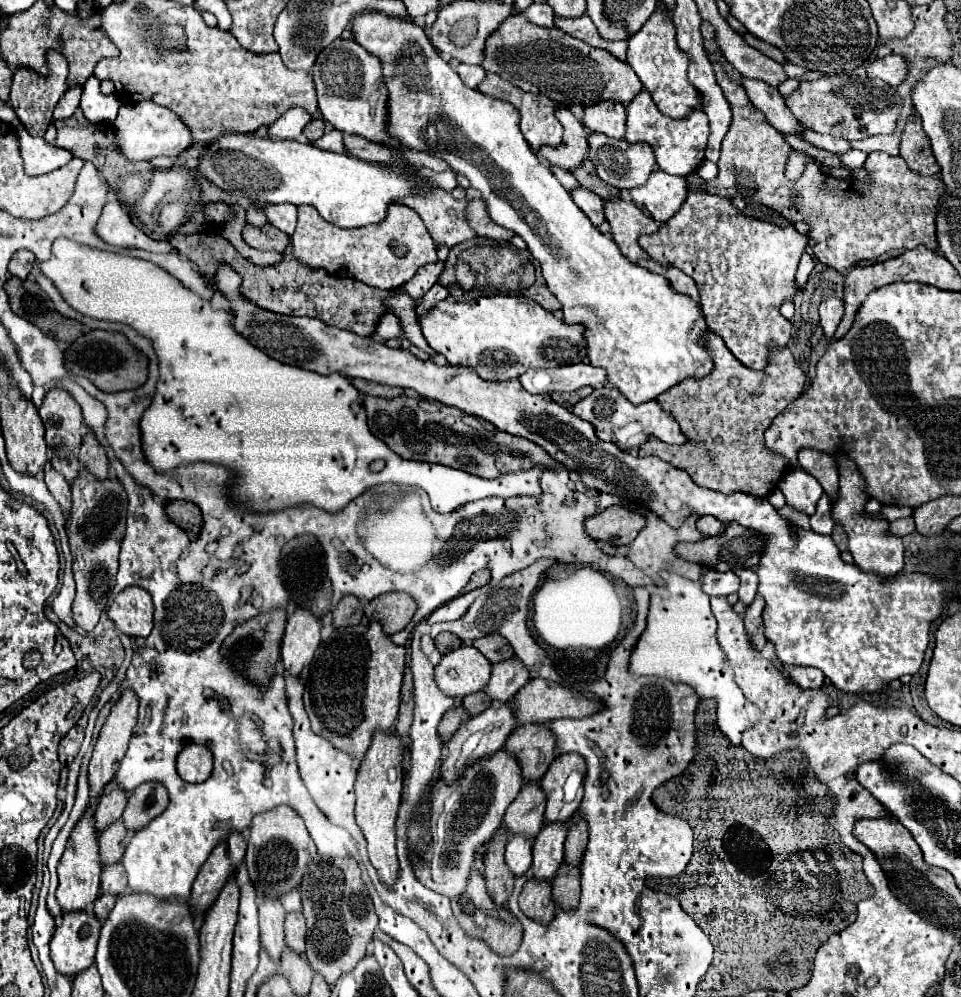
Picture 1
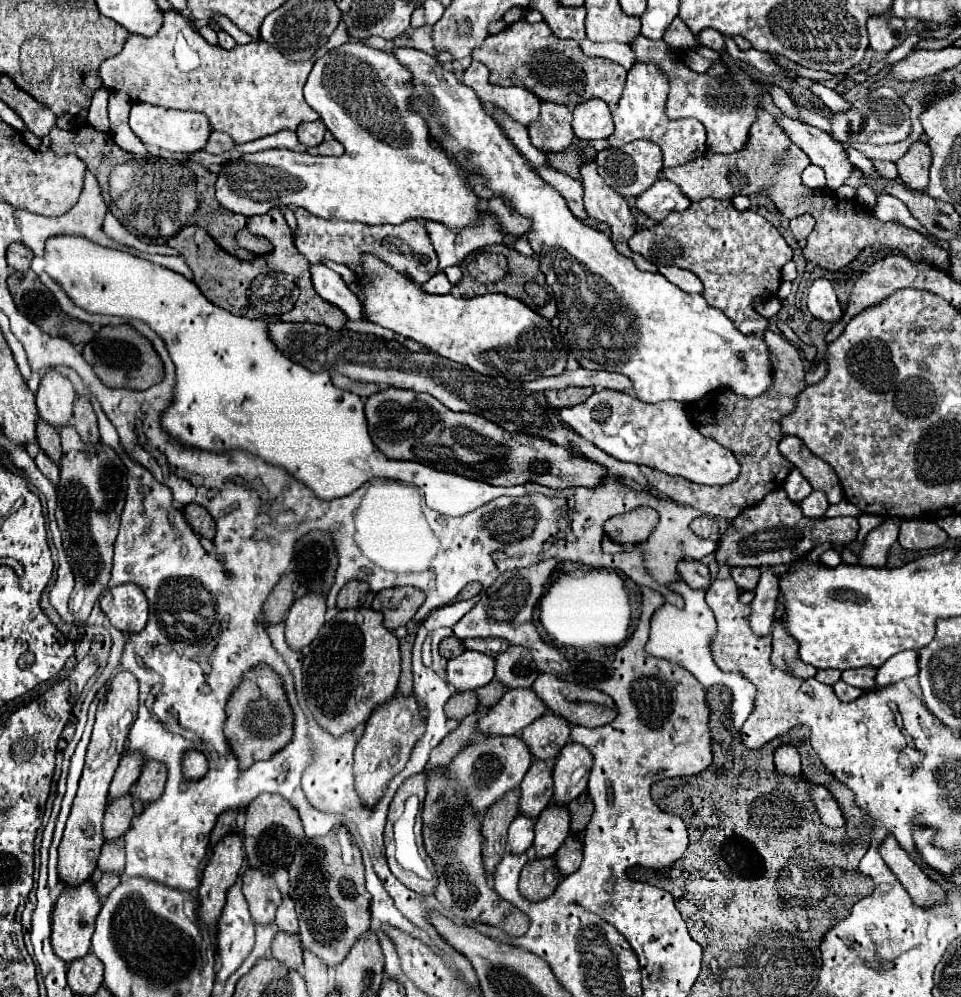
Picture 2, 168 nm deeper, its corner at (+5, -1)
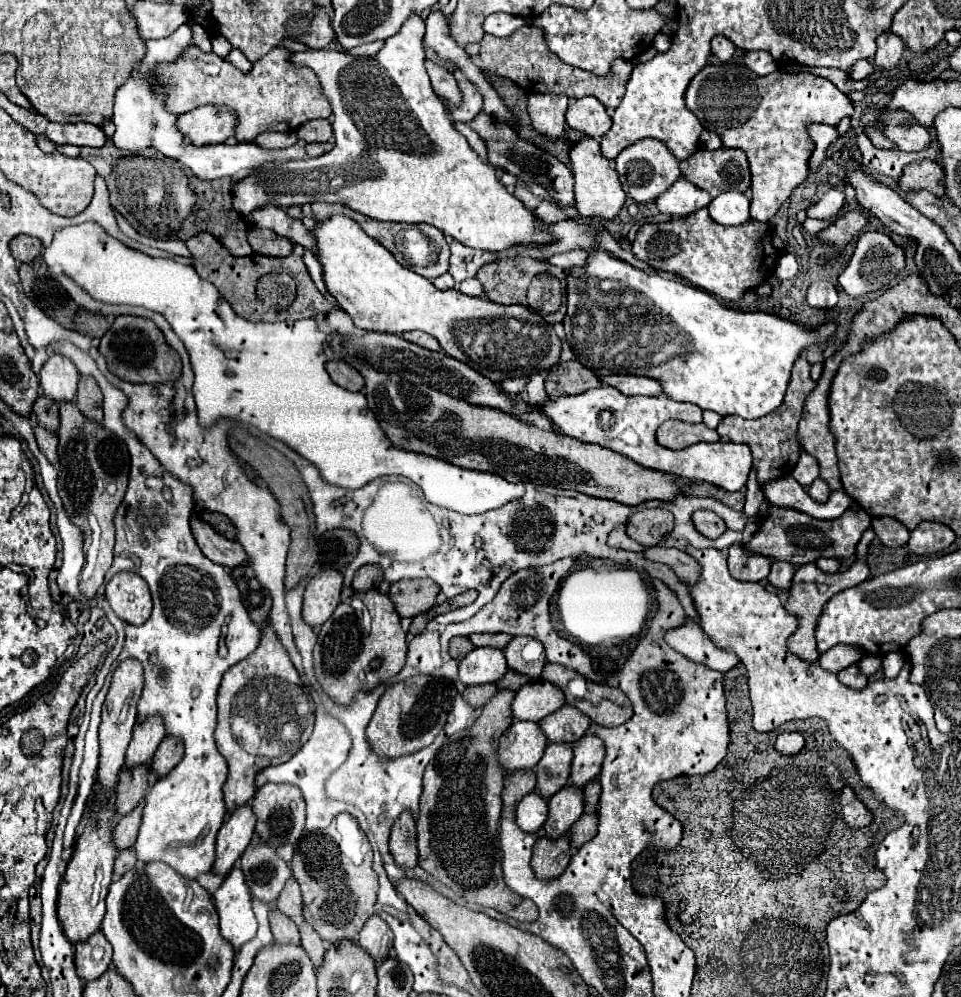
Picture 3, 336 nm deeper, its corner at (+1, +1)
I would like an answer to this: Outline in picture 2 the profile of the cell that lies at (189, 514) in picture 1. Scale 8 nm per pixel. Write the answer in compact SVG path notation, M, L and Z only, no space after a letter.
M186 505L182 509L184 513L184 519L186 523L200 535L200 537L206 537L206 539L212 539L214 533L216 533L216 527L214 527L214 521L210 517L210 513L200 507L200 505Z

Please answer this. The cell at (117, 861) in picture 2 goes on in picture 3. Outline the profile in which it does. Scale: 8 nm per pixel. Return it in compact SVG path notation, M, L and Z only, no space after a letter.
M142 803L118 821L118 825L114 829L114 843L120 851L134 845L140 821L142 821Z

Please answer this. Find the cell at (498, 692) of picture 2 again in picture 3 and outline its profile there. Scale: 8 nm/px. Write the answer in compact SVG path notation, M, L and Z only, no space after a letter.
M508 671L500 681L498 681L498 687L500 689L512 689L512 691L518 691L522 685L526 685L530 681L528 675L520 675L516 671Z

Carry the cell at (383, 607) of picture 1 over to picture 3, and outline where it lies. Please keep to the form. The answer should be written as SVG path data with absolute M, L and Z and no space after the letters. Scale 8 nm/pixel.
M400 579L390 585L390 599L400 617L416 617L428 611L438 593L440 587L432 579Z

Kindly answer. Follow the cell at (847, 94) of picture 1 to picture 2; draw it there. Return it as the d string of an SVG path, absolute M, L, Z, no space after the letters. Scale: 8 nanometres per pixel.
M854 85L848 87L846 93L842 93L844 101L850 103L848 111L832 111L822 103L808 103L810 111L828 119L832 125L832 133L830 137L836 139L838 143L876 143L876 145L884 145L884 143L898 143L902 139L908 137L910 133L910 109L906 107L906 103L902 101L902 97L892 89L892 87L876 87L876 89L868 89L862 85Z

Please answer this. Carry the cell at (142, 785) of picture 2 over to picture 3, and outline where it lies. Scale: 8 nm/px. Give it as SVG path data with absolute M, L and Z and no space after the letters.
M166 735L162 739L162 743L158 745L158 751L154 753L152 773L156 773L156 777L164 777L168 771L172 771L176 767L176 763L182 759L182 755L184 755L182 741L178 737Z

